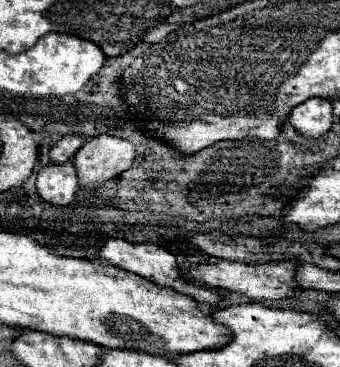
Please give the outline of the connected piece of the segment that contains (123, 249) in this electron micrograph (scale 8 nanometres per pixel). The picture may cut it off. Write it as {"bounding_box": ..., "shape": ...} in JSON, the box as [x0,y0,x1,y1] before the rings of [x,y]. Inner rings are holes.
{"bounding_box":[98,237,220,303],"shape":[[[108,237],[108,239],[104,239],[104,245],[98,249],[98,257],[100,257],[102,261],[106,261],[108,265],[114,265],[114,267],[120,267],[120,269],[124,269],[124,271],[132,271],[132,273],[136,273],[136,275],[142,275],[142,277],[146,277],[148,281],[152,281],[152,283],[156,283],[156,285],[160,285],[160,287],[170,287],[170,289],[174,289],[174,291],[178,291],[178,293],[184,293],[184,295],[188,295],[188,297],[192,297],[192,299],[196,299],[196,301],[200,301],[200,303],[216,303],[216,301],[220,299],[214,291],[210,291],[210,289],[206,289],[206,287],[202,287],[202,285],[196,287],[196,283],[194,283],[194,287],[192,287],[188,281],[184,281],[184,279],[180,277],[178,269],[176,269],[176,259],[174,259],[174,255],[168,253],[168,251],[166,251],[164,247],[160,247],[160,245],[154,245],[154,243],[130,243],[130,241],[126,241],[126,239]]]}

